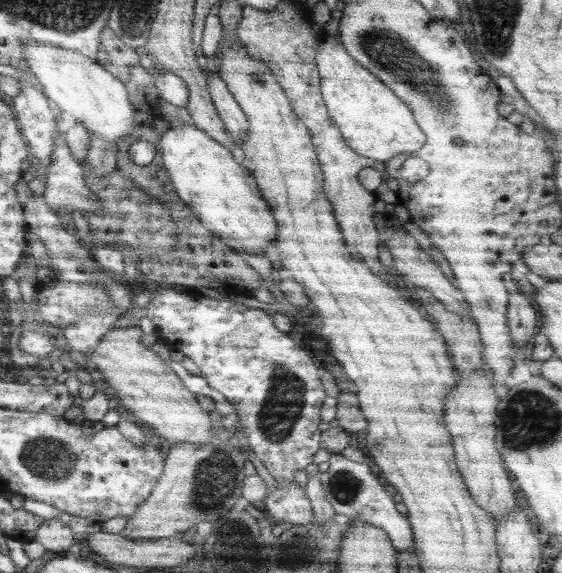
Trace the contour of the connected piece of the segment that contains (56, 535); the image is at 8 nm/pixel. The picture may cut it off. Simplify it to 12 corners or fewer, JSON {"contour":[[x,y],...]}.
{"contour":[[60,518],[44,519],[35,535],[47,551],[74,548],[77,538]]}

